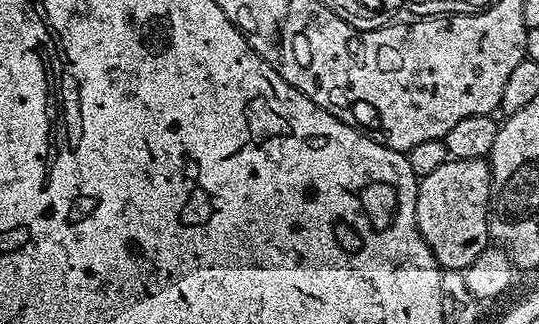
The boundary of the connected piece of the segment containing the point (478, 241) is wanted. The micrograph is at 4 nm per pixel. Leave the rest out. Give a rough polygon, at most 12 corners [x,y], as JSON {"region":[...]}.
{"region":[[448,159],[419,183],[417,227],[443,269],[489,245],[491,166]]}

